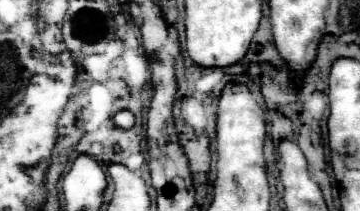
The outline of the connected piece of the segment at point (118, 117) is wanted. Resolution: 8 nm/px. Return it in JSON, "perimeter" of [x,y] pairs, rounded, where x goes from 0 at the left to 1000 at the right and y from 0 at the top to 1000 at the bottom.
{"perimeter":[[[356,521],[331,526],[319,545],[319,592],[325,592],[325,602],[342,602],[342,611],[358,611],[358,602],[375,592],[375,555]]]}

